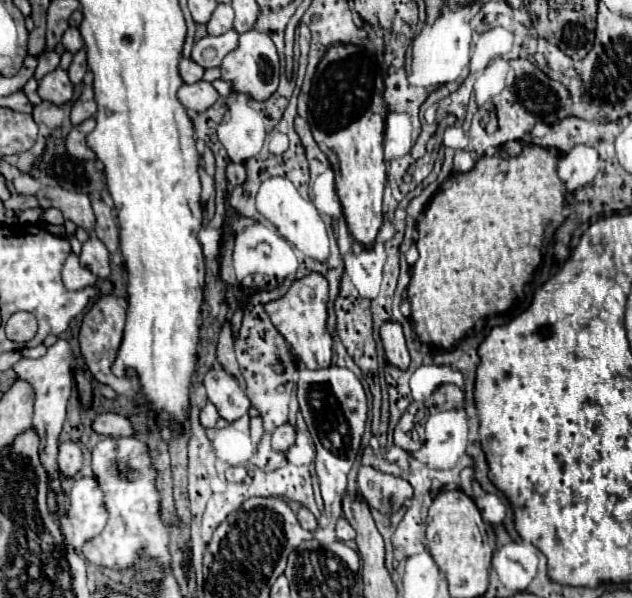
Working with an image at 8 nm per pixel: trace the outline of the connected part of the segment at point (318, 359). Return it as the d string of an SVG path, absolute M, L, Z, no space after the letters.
M311 272L309 276L295 280L283 298L269 302L265 306L273 326L285 336L285 340L291 344L295 356L309 370L329 368L333 362L333 340L331 340L331 334L327 332L327 302L329 302L327 280L321 274Z

